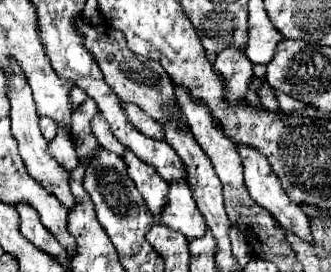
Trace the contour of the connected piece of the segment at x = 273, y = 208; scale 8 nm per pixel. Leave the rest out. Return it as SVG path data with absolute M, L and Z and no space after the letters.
M238 145L238 153L242 157L242 165L244 165L244 183L246 183L246 189L250 193L250 197L264 209L268 209L274 219L278 219L278 223L296 233L300 239L304 241L312 241L312 235L310 235L310 223L308 223L308 217L306 213L300 209L298 203L292 203L290 197L286 197L286 191L280 187L280 181L278 177L274 177L274 171L270 169L270 163L266 161L266 157L262 153L258 153L258 149L250 147L250 145Z

